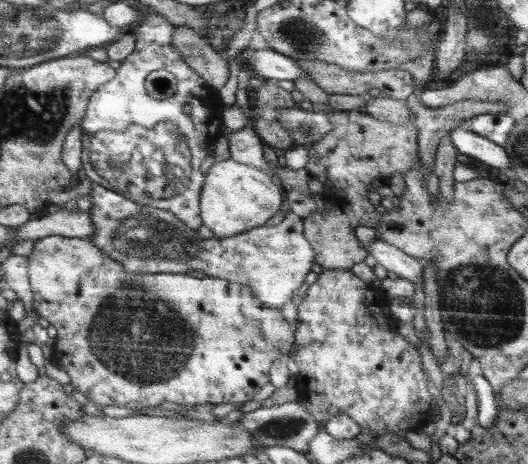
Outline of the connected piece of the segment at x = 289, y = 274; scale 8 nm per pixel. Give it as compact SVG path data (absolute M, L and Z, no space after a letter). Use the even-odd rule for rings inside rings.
M92 183L89 195L93 202L89 215L95 234L87 239L102 247L129 272L155 274L201 270L207 276L249 285L267 306L280 308L303 284L305 274L311 272L313 258L317 258L310 241L303 238L303 226L263 225L231 237L198 240L197 231L181 222L177 215L153 207L147 200L129 198L98 183Z

